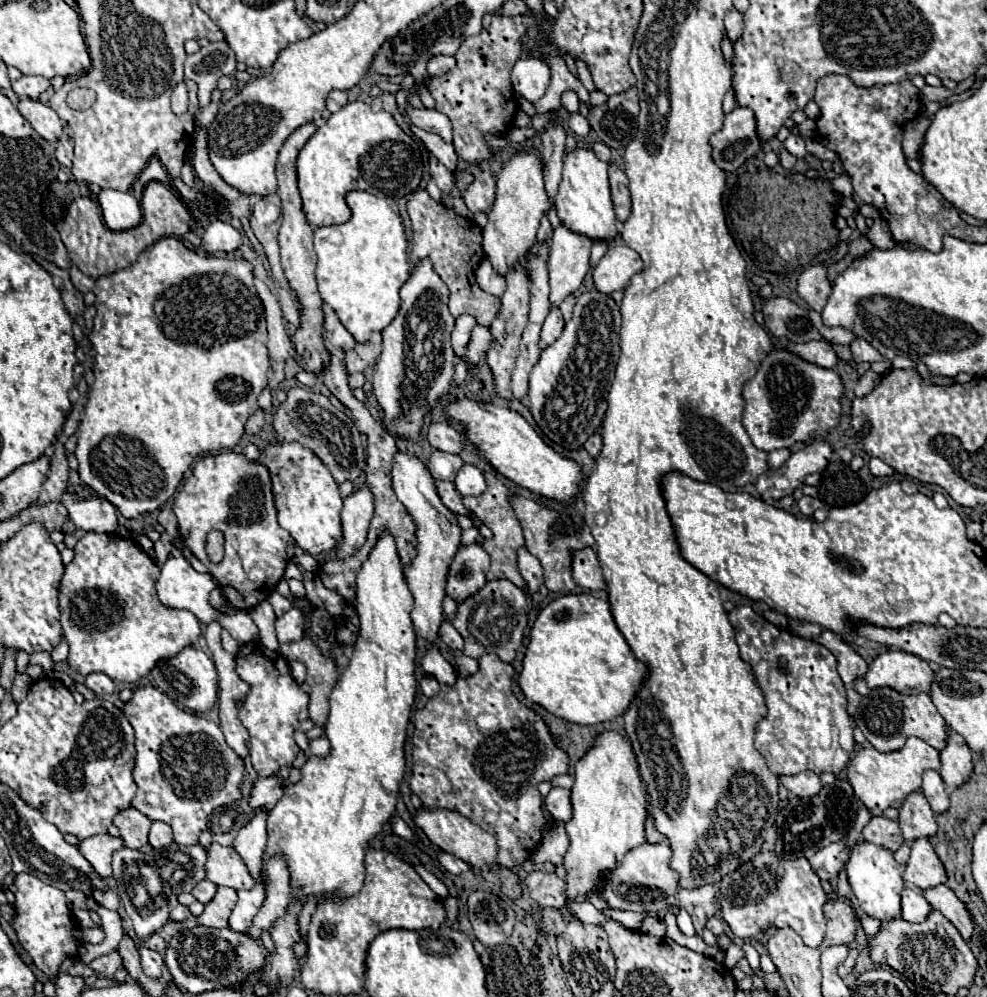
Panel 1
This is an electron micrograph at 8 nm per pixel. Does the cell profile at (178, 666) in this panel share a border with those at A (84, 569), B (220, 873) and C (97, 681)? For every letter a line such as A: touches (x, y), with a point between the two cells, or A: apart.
A: touches (168, 657)
B: apart
C: apart

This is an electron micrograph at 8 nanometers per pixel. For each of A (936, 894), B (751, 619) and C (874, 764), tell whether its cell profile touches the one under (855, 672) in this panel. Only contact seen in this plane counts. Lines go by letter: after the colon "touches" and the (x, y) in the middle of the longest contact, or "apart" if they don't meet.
A: apart
B: touches (838, 674)
C: apart

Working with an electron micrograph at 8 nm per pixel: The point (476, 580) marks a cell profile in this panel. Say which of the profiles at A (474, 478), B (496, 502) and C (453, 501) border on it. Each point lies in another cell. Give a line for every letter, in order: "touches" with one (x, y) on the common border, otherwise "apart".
A: apart
B: touches (489, 559)
C: apart

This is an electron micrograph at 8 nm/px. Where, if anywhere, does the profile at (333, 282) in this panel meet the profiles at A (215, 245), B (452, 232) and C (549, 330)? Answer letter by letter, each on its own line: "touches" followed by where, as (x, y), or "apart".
A: apart
B: touches (407, 256)
C: apart

